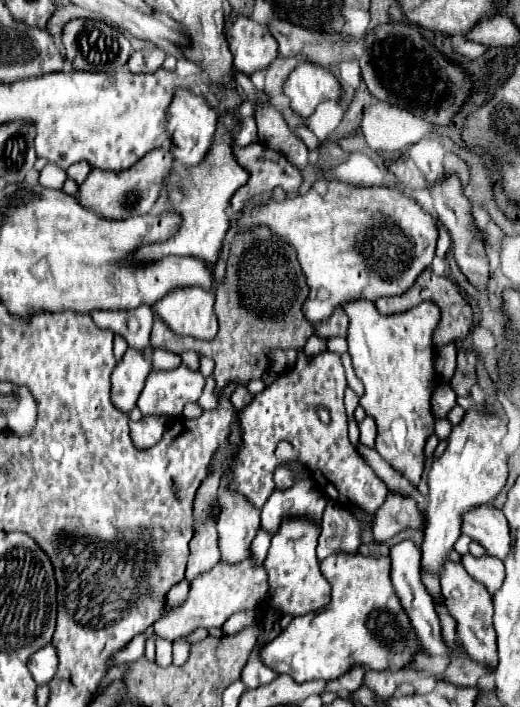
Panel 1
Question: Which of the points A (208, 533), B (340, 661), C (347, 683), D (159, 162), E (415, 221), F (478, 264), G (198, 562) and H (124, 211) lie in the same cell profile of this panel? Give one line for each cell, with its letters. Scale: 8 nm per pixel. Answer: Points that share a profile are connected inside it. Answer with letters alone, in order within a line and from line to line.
A G
B
C
D H
E
F

